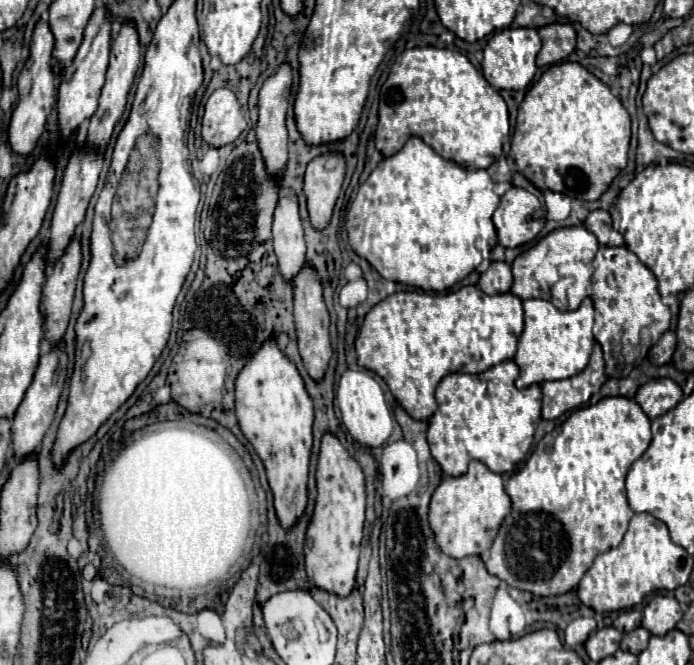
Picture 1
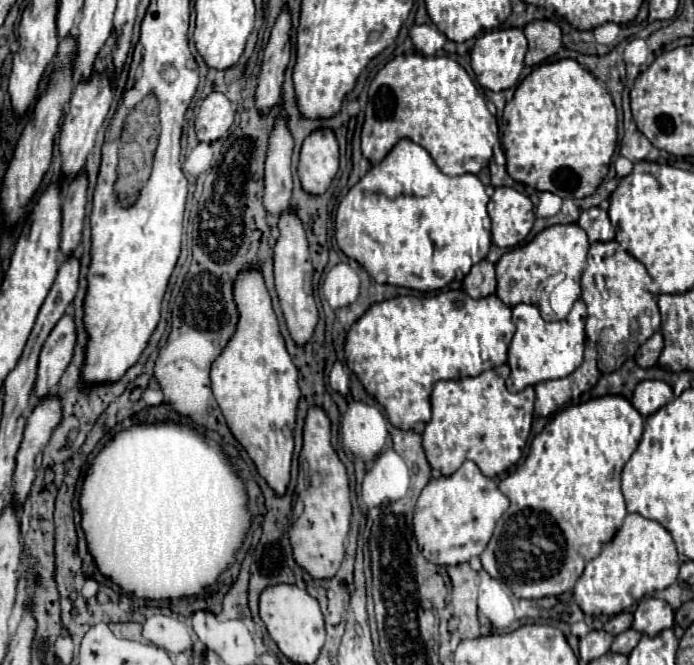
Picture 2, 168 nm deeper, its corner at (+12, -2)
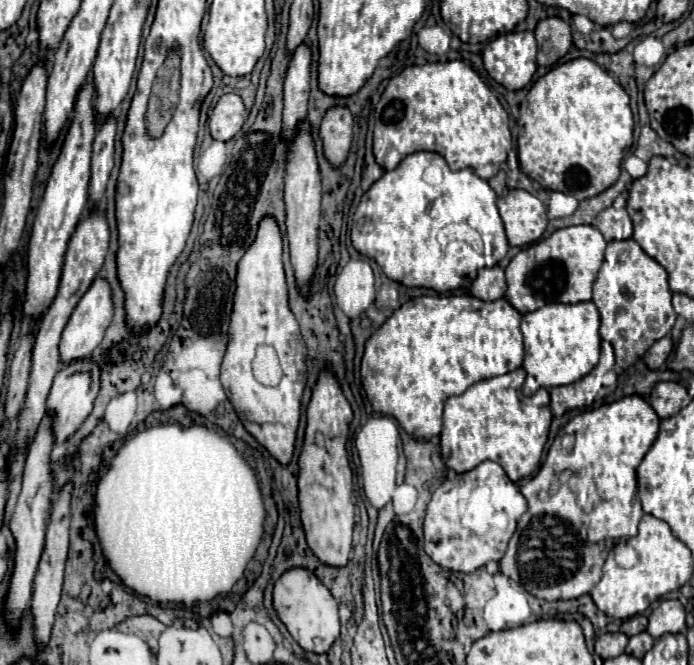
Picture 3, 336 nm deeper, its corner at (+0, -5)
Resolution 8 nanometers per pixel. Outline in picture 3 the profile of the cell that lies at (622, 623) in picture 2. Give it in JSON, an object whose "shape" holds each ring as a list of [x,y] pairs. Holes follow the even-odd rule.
{"shape":[[[632,616],[632,618],[628,618],[628,620],[624,620],[622,622],[622,632],[626,634],[626,636],[636,636],[636,634],[640,634],[640,632],[644,632],[646,630],[646,626],[648,626],[648,620],[646,620],[646,616]]]}

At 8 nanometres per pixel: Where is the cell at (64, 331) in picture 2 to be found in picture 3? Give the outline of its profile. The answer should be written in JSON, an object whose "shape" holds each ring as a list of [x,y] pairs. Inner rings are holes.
{"shape":[[[96,276],[96,280],[90,284],[88,292],[76,304],[76,308],[74,308],[74,312],[72,312],[64,332],[62,332],[62,340],[60,340],[60,356],[62,356],[62,360],[68,364],[70,360],[90,356],[94,352],[94,348],[102,342],[104,332],[112,322],[112,316],[114,316],[112,286],[102,276]]]}

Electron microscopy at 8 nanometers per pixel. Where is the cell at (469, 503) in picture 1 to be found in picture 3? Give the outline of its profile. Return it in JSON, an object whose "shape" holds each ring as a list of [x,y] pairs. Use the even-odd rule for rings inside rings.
{"shape":[[[480,462],[476,468],[446,478],[432,494],[424,518],[424,550],[446,570],[470,574],[488,562],[500,562],[508,540],[516,532],[520,516],[528,510],[528,502],[520,488],[506,476],[496,462]]]}

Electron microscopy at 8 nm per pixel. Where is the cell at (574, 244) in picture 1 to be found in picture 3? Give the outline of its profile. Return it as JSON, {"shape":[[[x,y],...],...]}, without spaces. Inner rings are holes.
{"shape":[[[570,226],[560,228],[548,238],[530,244],[528,248],[520,250],[510,264],[506,266],[506,300],[520,312],[528,314],[536,308],[542,308],[550,302],[562,304],[576,304],[586,302],[592,298],[592,284],[604,260],[606,240],[602,238],[600,230],[594,226]],[[554,252],[578,252],[566,256],[554,256]]]}

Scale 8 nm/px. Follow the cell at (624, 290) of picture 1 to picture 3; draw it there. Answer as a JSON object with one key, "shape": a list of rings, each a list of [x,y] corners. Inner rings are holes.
{"shape":[[[634,238],[608,242],[606,258],[594,282],[592,302],[602,318],[600,336],[614,346],[616,364],[620,368],[632,366],[656,340],[668,336],[676,320],[668,272],[652,260]]]}

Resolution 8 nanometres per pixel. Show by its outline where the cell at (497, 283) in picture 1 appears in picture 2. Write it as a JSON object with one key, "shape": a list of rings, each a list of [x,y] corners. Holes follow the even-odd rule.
{"shape":[[[486,259],[472,265],[470,273],[464,277],[464,291],[474,299],[492,295],[496,291],[494,265],[490,261],[486,261]]]}

